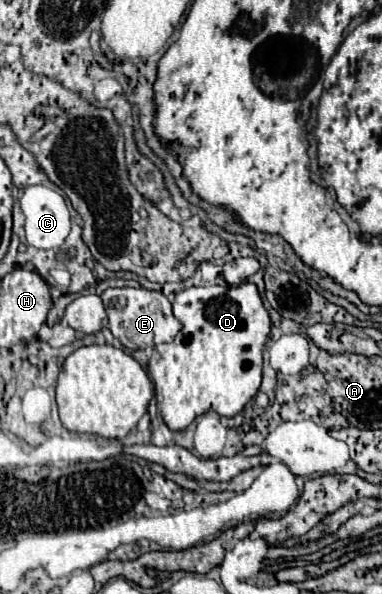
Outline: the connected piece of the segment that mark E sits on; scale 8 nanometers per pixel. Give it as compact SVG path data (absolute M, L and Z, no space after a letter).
M143 287L131 289L107 289L103 295L103 305L109 315L109 329L115 339L119 339L127 349L147 349L159 343L169 343L179 333L181 323L171 313L171 303L165 295L157 291L147 291Z

